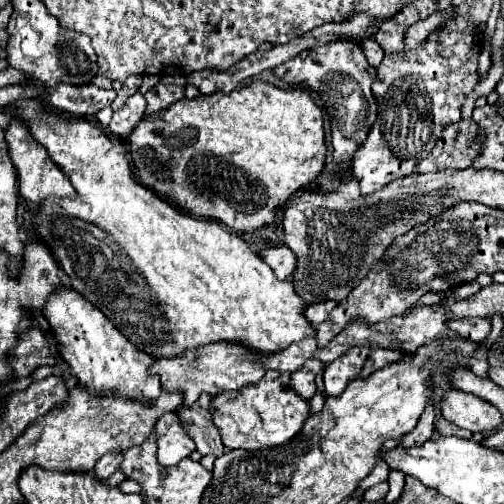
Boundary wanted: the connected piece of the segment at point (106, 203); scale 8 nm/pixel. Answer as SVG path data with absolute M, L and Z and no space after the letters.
M31 99L31 101L15 101L7 105L9 109L15 111L17 117L23 117L23 121L29 125L29 129L33 131L33 137L47 147L49 157L69 175L73 187L77 189L75 199L45 199L43 201L43 209L39 213L39 217L35 217L35 233L49 243L53 255L57 255L57 261L61 263L61 269L69 275L73 289L79 291L89 303L93 303L97 309L101 309L107 319L111 319L111 323L141 351L149 353L155 359L172 358L181 356L187 348L198 348L217 341L225 341L225 343L241 343L245 347L252 348L255 353L275 353L286 349L291 343L301 341L307 335L315 335L313 325L309 323L309 319L303 315L303 309L307 307L305 301L297 295L295 287L291 281L279 281L273 273L273 269L261 259L257 257L247 243L229 233L221 223L217 221L205 221L205 219L193 219L189 215L179 215L177 209L173 209L167 201L163 201L161 197L157 197L151 189L135 183L135 179L131 177L129 171L129 161L127 161L127 149L125 149L125 141L121 139L113 139L109 135L105 135L99 127L93 127L87 121L61 121L49 113L45 113L45 109L39 105L39 101Z

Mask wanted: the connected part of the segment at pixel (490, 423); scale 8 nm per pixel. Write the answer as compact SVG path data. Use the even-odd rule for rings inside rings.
M457 389L445 395L445 399L441 401L441 411L447 421L473 433L489 433L493 429L499 429L503 423L497 407L485 403L483 399L477 399L477 395L469 395Z

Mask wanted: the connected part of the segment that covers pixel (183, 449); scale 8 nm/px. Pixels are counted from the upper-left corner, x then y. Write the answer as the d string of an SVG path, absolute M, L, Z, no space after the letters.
M165 413L157 419L155 423L155 433L157 433L157 459L161 465L177 465L181 459L189 457L195 451L193 439L185 433L185 423L173 413Z

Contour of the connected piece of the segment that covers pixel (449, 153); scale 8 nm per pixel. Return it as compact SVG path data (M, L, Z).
M461 119L445 127L441 139L427 159L419 165L419 173L441 169L467 169L471 161L479 155L479 151L479 125L473 119Z

